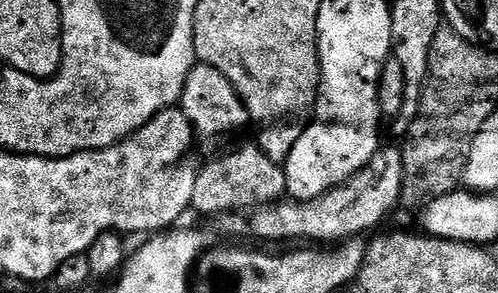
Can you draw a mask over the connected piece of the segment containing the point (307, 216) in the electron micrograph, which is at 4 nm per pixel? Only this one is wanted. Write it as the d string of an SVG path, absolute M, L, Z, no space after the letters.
M381 146L380 150L374 153L374 157L358 174L350 177L334 190L327 191L322 197L312 199L308 203L281 201L259 208L253 214L256 216L252 219L252 231L260 239L317 239L320 242L317 244L320 245L332 245L337 241L367 236L367 231L375 232L377 230L375 227L395 209L396 202L399 201L400 194L404 191L404 178L406 178L406 172L401 148L399 146Z

